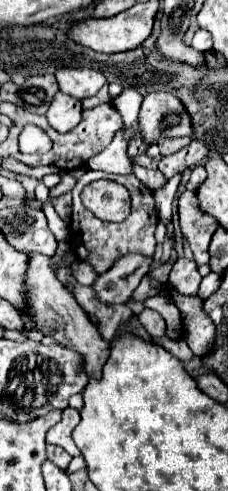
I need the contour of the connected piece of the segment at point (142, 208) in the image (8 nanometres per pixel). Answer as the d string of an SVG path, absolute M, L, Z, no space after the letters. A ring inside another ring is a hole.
M87 171L77 185L71 190L72 213L71 213L71 249L79 261L89 263L97 273L105 271L111 267L111 263L123 255L123 253L143 253L143 255L153 255L155 253L155 227L157 227L157 209L153 201L153 191L145 187L135 175L113 175L113 173L103 173L103 171ZM97 179L111 179L115 183L121 183L127 187L131 193L131 215L121 221L121 223L107 223L97 219L89 209L83 207L80 194L83 187L91 181Z

